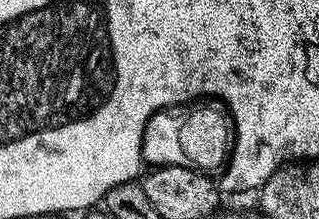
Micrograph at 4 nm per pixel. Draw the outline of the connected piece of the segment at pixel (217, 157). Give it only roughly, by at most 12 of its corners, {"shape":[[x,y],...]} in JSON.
{"shape":[[227,105],[154,112],[143,158],[215,174],[235,145]]}

